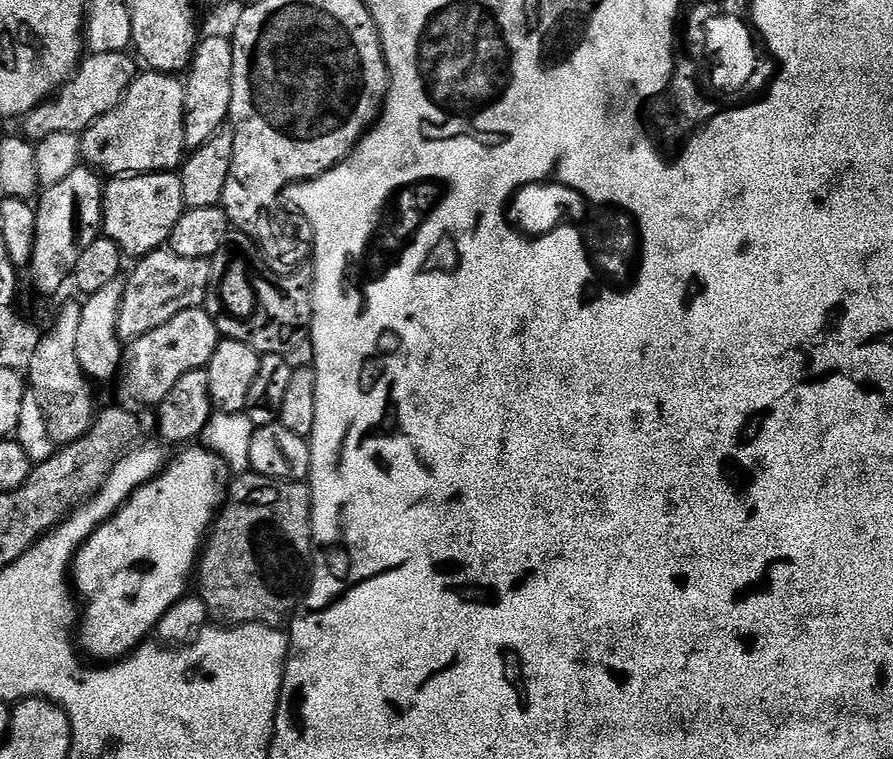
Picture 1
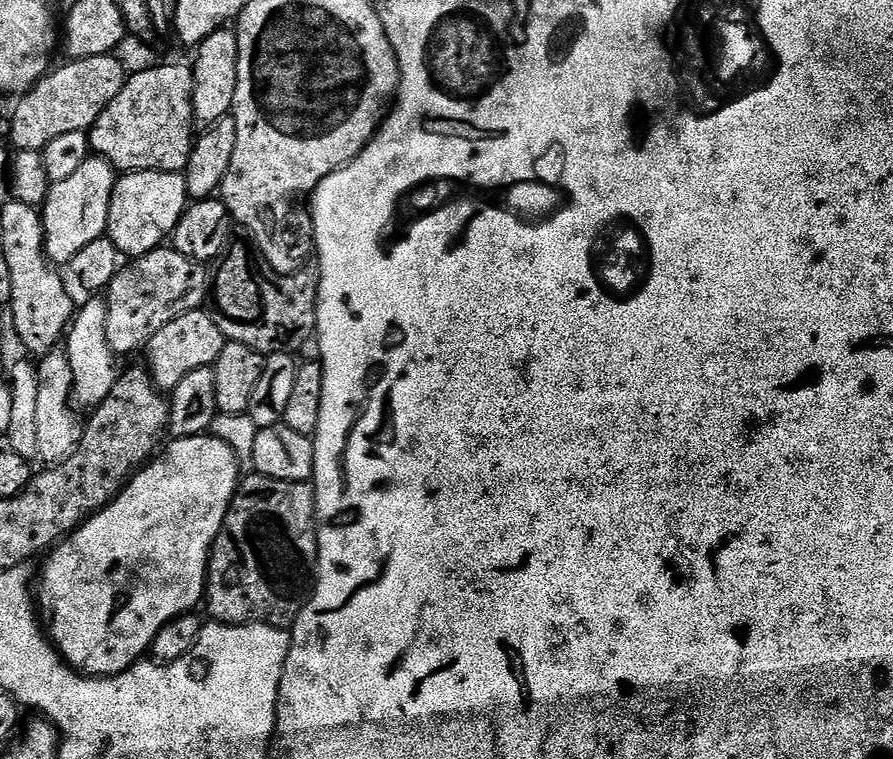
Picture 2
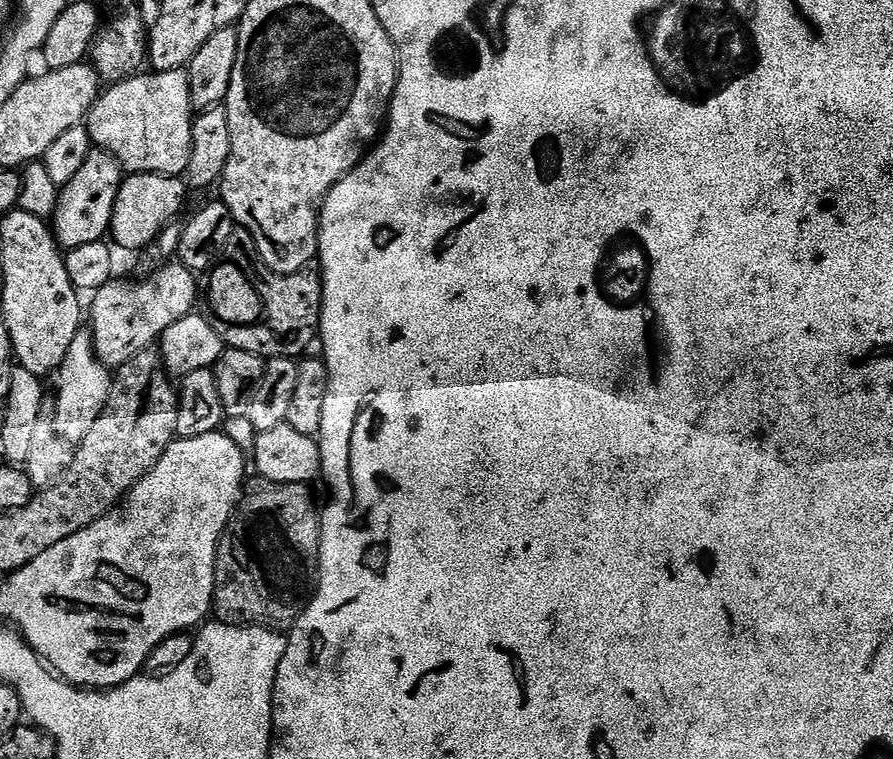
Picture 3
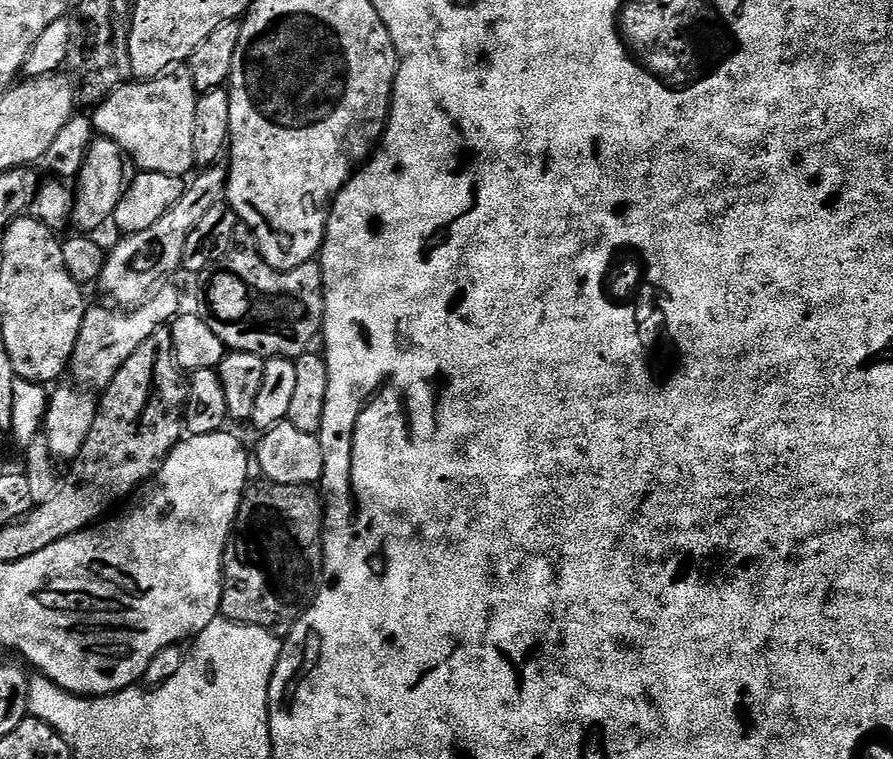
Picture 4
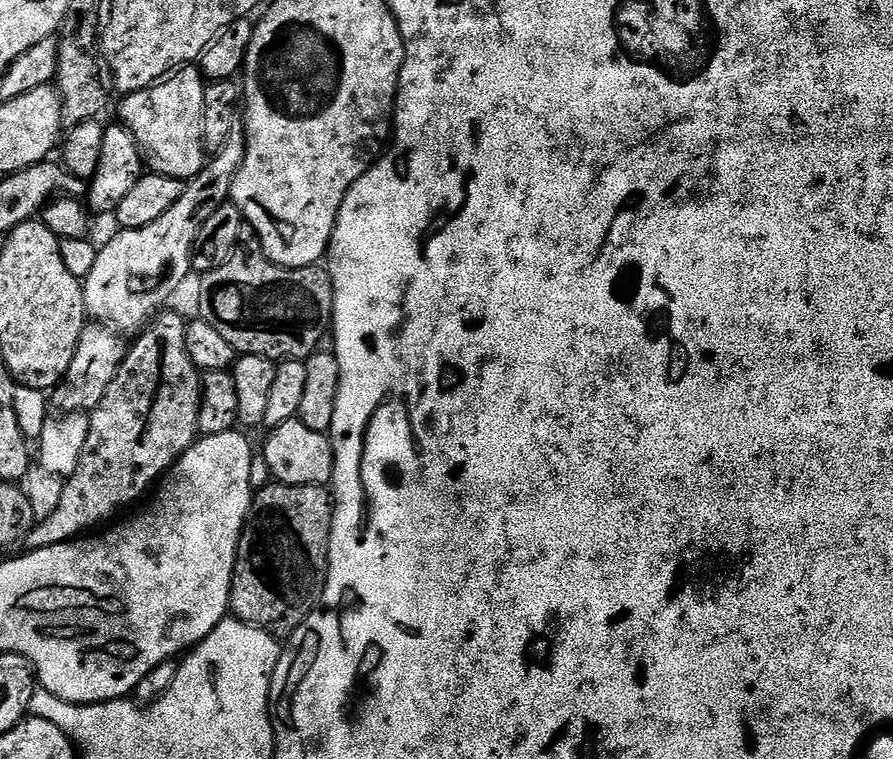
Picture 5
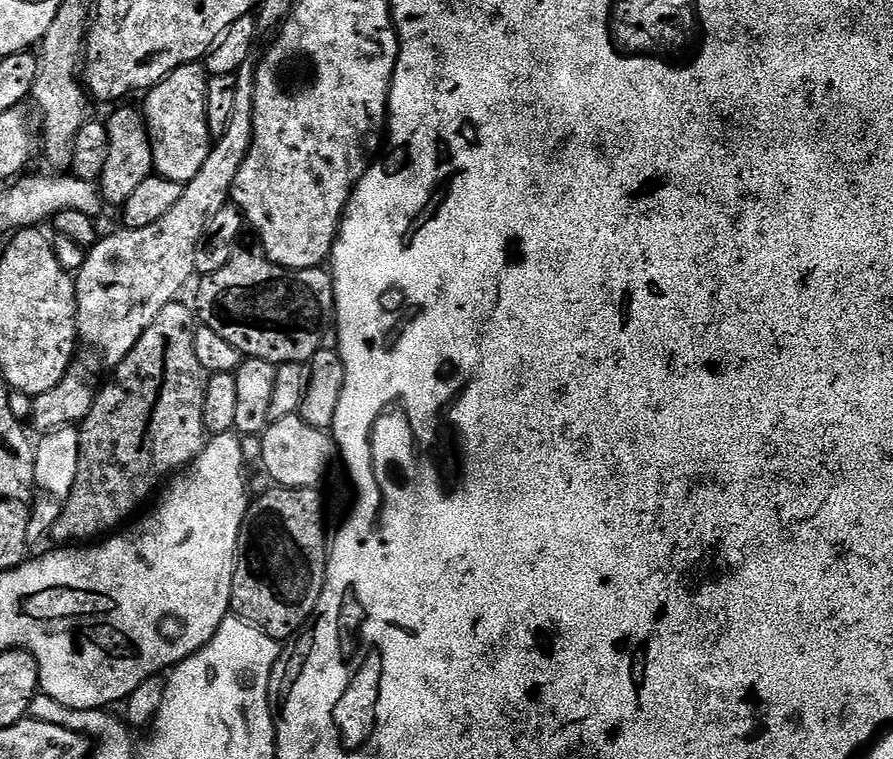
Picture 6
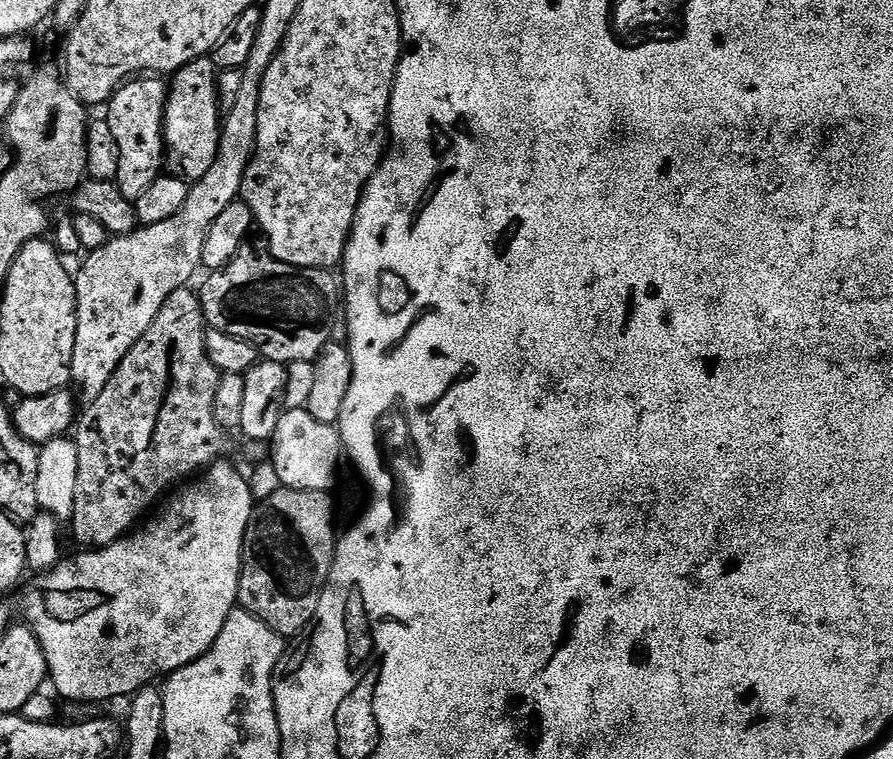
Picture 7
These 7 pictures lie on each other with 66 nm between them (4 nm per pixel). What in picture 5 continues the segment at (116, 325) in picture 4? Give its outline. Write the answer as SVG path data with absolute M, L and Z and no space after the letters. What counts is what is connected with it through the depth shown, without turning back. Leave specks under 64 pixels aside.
M95 322L85 323L82 334L78 338L78 346L74 350L74 359L70 362L70 370L66 370L63 380L50 392L50 404L57 413L82 412L91 413L92 409L102 402L102 394L114 382L114 374L122 366L129 345L124 344L125 337L107 324Z

